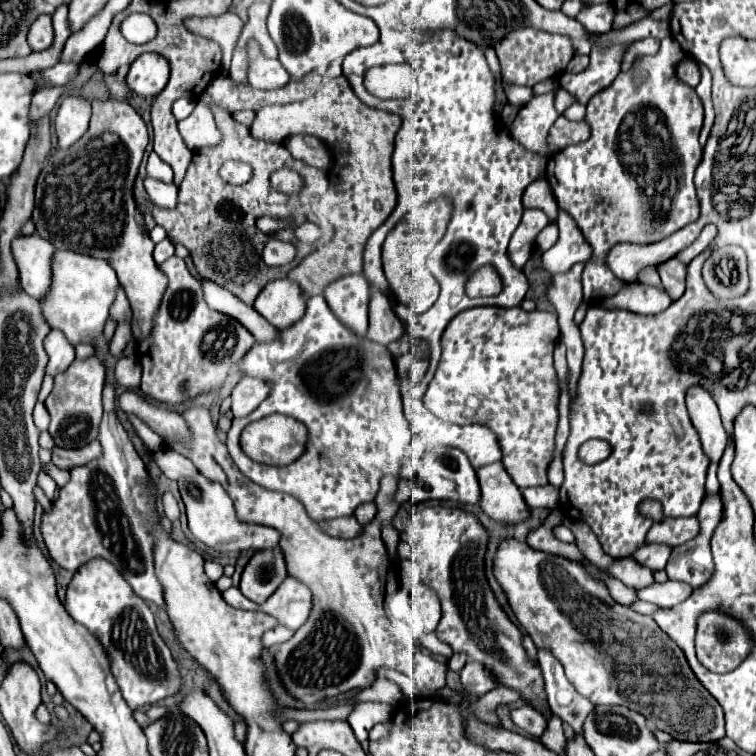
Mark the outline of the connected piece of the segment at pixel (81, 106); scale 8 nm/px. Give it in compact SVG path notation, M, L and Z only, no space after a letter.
M64 96L58 114L54 118L58 148L66 150L72 144L76 144L88 132L88 122L90 122L90 102L76 96Z

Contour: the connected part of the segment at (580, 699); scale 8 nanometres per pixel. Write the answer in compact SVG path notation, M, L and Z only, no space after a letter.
M538 648L538 664L546 680L546 694L552 712L568 722L576 734L580 734L582 720L594 708L592 702L574 690L574 686L564 676L562 664L552 656L548 648Z

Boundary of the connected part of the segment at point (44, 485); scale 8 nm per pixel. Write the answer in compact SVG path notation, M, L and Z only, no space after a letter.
M40 472L37 478L37 485L41 487L51 502L55 501L54 493L57 488L54 480L44 472Z

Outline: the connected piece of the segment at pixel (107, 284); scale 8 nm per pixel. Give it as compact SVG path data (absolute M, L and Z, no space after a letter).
M56 252L54 288L50 290L50 300L42 304L44 318L48 320L50 328L60 330L70 344L94 344L106 326L106 320L110 318L110 306L114 304L118 286L116 272L106 260L76 252Z

